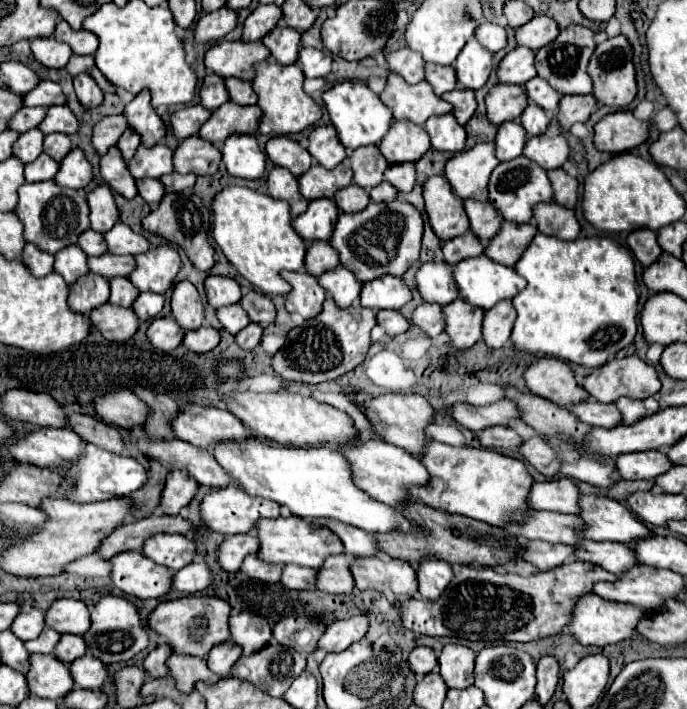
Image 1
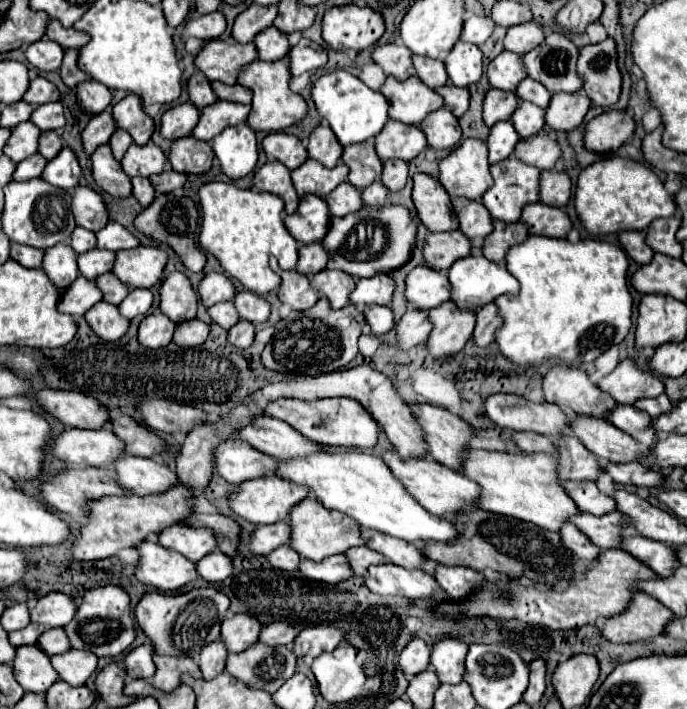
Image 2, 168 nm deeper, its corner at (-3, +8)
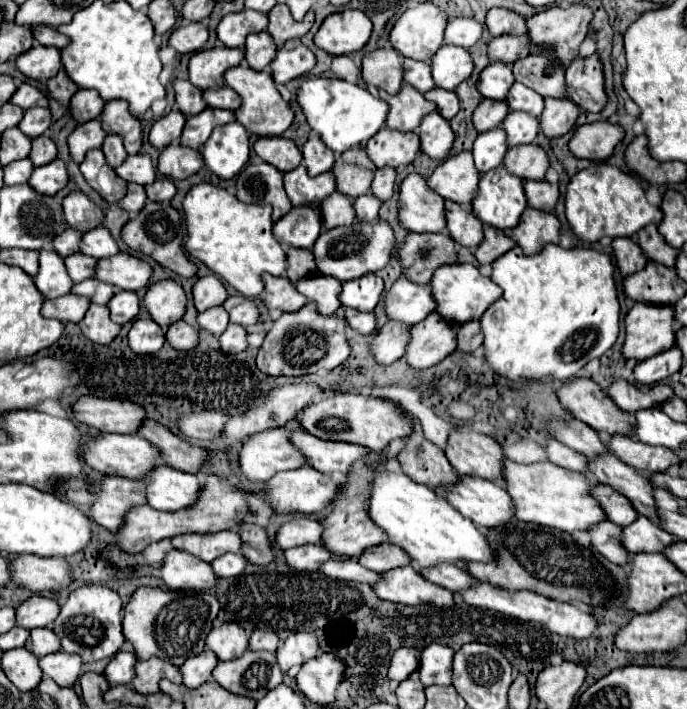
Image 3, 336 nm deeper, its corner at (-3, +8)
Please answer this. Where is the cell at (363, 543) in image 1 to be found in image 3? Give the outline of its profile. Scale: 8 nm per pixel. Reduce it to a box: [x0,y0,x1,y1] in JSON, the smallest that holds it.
[417,564,473,592]

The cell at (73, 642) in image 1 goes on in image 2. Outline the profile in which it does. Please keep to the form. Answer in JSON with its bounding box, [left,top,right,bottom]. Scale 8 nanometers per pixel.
[37,628,69,656]

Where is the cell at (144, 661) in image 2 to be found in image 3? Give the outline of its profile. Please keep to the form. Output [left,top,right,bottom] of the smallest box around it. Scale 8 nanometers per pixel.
[105,652,137,686]

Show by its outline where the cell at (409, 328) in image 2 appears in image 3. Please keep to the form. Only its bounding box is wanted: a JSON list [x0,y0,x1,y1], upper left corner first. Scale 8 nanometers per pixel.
[371,320,411,364]

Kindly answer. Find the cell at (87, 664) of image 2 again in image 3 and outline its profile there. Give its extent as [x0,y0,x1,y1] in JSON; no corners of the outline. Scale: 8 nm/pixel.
[39,652,83,686]

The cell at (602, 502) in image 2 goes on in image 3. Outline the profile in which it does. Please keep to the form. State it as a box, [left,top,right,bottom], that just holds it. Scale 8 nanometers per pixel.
[591,484,637,526]

